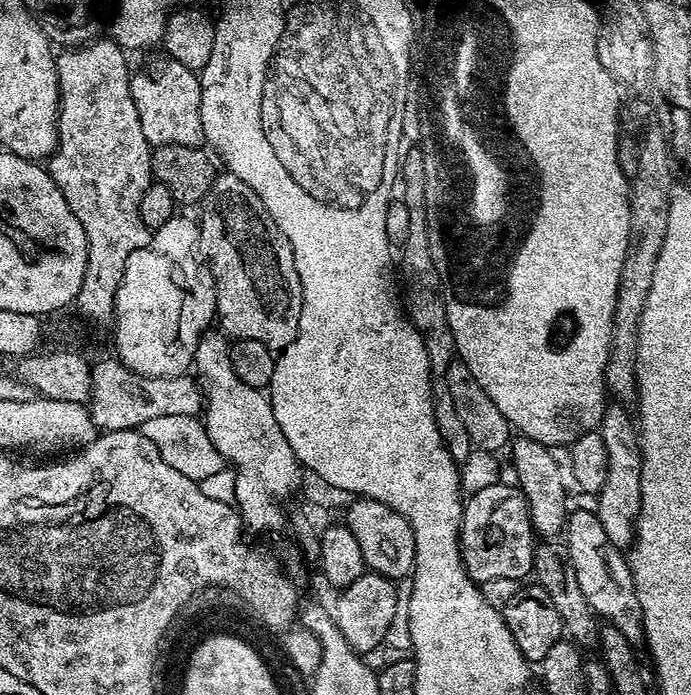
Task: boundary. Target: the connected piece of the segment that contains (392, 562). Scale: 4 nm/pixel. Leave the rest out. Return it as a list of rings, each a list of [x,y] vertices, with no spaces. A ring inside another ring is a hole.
[[[356,498],[346,509],[347,528],[353,532],[362,548],[362,558],[365,560],[367,571],[376,572],[393,582],[403,581],[411,577],[412,567],[416,561],[416,547],[414,546],[414,530],[402,514],[390,510],[377,500]]]

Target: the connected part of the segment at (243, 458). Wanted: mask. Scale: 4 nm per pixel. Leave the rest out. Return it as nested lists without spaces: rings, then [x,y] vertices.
[[[209,330],[200,337],[196,347],[194,376],[199,381],[203,393],[202,423],[206,434],[229,465],[236,467],[236,500],[240,519],[245,529],[256,532],[276,532],[285,527],[286,512],[280,509],[280,503],[293,491],[299,489],[302,465],[297,460],[294,450],[290,450],[290,442],[286,442],[286,434],[282,434],[282,426],[278,426],[278,418],[274,418],[272,402],[261,389],[248,386],[242,382],[231,365],[229,352],[230,340],[219,330]]]

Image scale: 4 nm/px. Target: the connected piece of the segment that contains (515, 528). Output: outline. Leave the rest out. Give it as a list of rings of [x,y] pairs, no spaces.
[[[497,482],[473,492],[464,505],[460,553],[470,578],[477,582],[492,578],[512,578],[520,582],[533,571],[534,533],[528,500],[519,487],[509,484]]]

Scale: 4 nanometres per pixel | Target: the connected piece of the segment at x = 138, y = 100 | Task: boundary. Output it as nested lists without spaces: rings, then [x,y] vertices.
[[[171,58],[163,59],[154,61],[149,68],[144,68],[141,72],[133,71],[130,76],[130,90],[134,98],[134,106],[138,106],[138,122],[142,122],[142,134],[146,134],[146,142],[155,147],[170,146],[171,143],[177,146],[201,147],[205,143],[205,138],[202,130],[202,110],[200,109],[200,77],[193,69],[182,66],[182,62]]]

